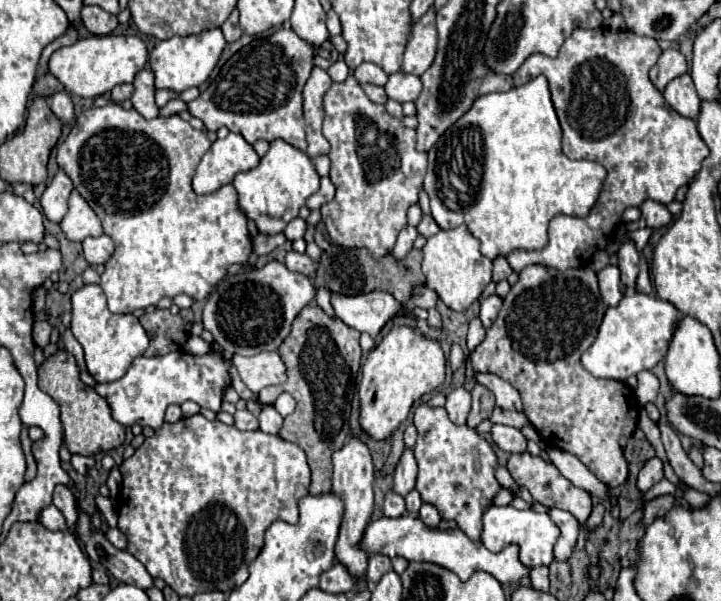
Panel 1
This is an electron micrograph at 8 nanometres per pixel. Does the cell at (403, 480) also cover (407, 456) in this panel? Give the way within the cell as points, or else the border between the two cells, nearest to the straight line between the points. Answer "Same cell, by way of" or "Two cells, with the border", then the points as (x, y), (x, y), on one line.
Same cell, by way of (405, 478)

